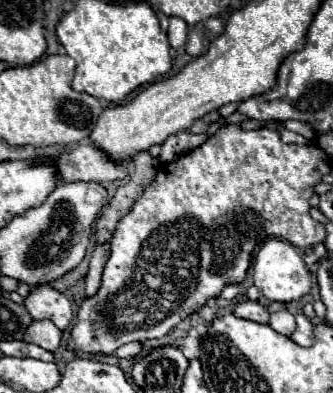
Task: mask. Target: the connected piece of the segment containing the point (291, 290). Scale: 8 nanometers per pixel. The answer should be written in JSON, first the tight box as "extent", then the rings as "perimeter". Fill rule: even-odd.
{"extent":[253,238,311,302],"perimeter":[[[269,238],[259,248],[253,264],[253,278],[255,278],[255,286],[271,302],[293,302],[307,296],[311,290],[311,272],[307,264],[301,260],[301,256],[297,254],[291,242],[279,238]]]}

